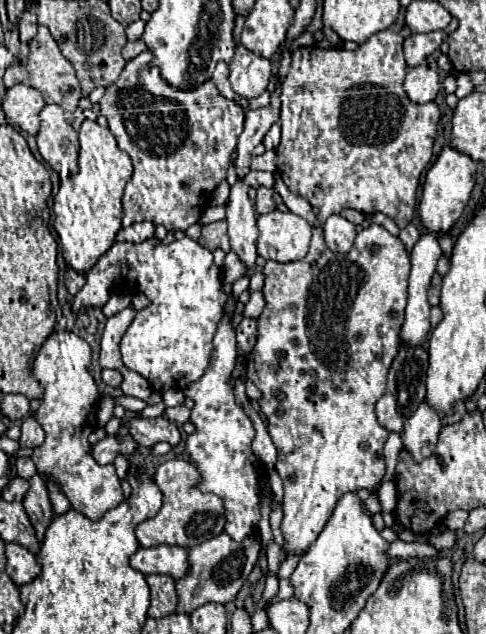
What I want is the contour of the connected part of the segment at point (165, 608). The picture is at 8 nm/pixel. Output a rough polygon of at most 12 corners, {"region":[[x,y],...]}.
{"region":[[151,574],[149,616],[173,614],[179,602],[171,576]]}

